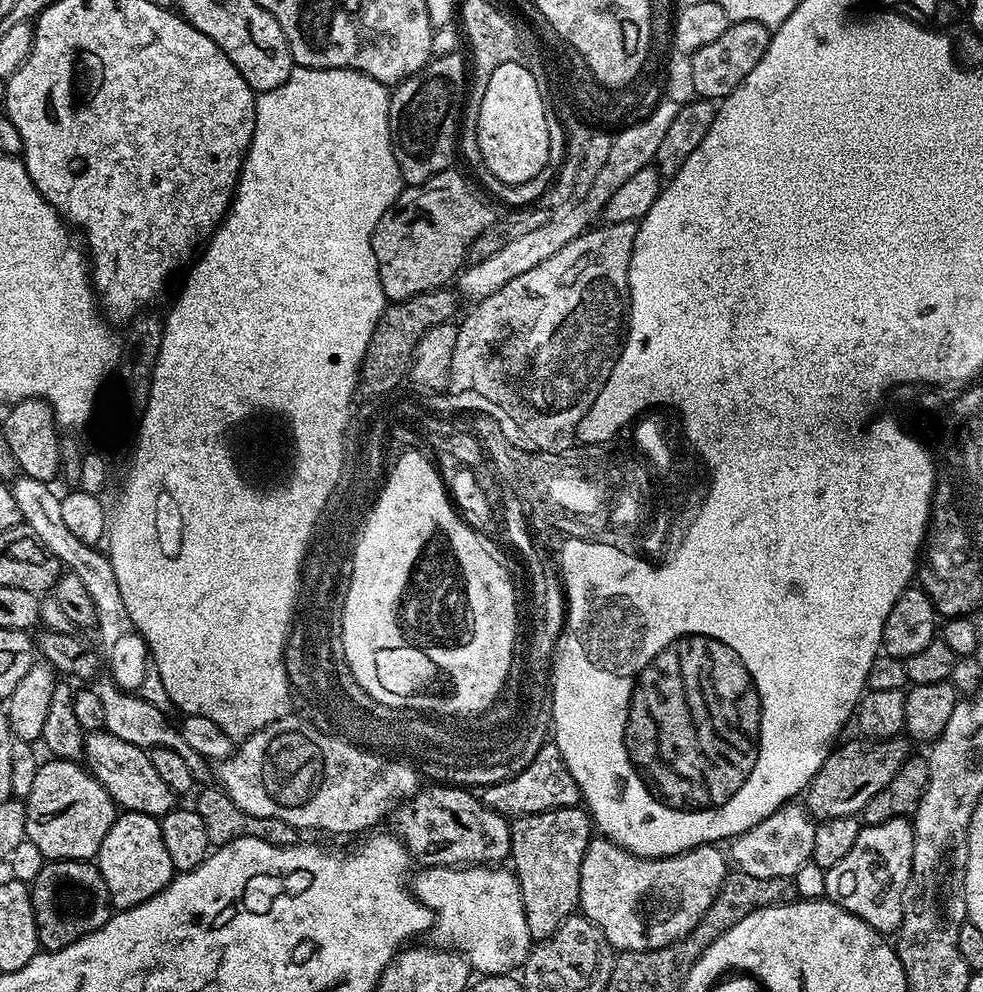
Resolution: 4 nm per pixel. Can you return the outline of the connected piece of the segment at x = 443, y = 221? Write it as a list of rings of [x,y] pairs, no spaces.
[[[456,171],[440,172],[424,184],[405,187],[378,222],[372,235],[372,249],[378,262],[385,301],[409,300],[411,296],[445,287],[448,279],[452,275],[453,279],[465,267],[470,242],[474,242],[474,238],[478,238],[478,234],[492,224],[494,213],[488,209],[487,202],[468,185],[467,178]]]

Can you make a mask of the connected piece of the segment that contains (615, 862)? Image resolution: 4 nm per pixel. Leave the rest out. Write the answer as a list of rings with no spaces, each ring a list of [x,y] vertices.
[[[593,838],[588,842],[588,849],[582,858],[582,874],[580,875],[580,906],[579,911],[590,922],[594,922],[594,926],[598,926],[598,930],[602,930],[602,934],[606,934],[609,944],[617,953],[621,952],[645,952],[646,950],[658,950],[670,946],[674,942],[678,942],[686,934],[690,934],[690,930],[694,930],[694,926],[698,926],[698,922],[706,914],[706,910],[710,910],[710,906],[714,902],[714,898],[718,894],[718,890],[722,886],[722,882],[727,878],[730,871],[730,860],[722,851],[719,852],[716,844],[699,844],[698,847],[690,852],[683,852],[677,856],[634,856],[627,852],[624,848],[619,848],[612,840],[603,838]]]

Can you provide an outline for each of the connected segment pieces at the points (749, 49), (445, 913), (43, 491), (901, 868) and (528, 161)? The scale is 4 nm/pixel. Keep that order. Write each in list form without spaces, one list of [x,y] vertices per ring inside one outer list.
[[[737,20],[729,23],[728,29],[715,42],[709,42],[702,46],[702,50],[692,53],[688,76],[692,79],[693,90],[696,91],[693,93],[713,102],[726,99],[730,93],[738,90],[746,74],[750,74],[750,70],[754,70],[754,66],[762,62],[762,54],[766,54],[771,41],[772,32],[762,22]]]
[[[461,866],[458,868],[424,868],[420,873],[415,873],[414,879],[411,881],[410,888],[417,900],[432,911],[434,923],[430,929],[430,936],[436,939],[435,947],[440,950],[451,950],[460,953],[468,962],[469,969],[475,970],[477,973],[485,976],[503,976],[505,974],[512,974],[517,971],[527,960],[529,952],[534,947],[534,942],[530,938],[530,930],[526,926],[526,910],[522,902],[522,894],[520,893],[520,884],[516,881],[515,875],[507,867],[504,866]]]
[[[21,474],[11,481],[10,487],[14,494],[14,502],[18,502],[20,519],[25,525],[28,523],[29,530],[33,532],[32,536],[53,557],[56,557],[67,571],[75,574],[82,582],[82,586],[86,586],[86,594],[90,594],[90,598],[94,598],[95,631],[100,632],[100,640],[104,643],[103,647],[111,648],[117,644],[121,637],[130,634],[134,629],[130,614],[122,603],[122,594],[118,591],[118,580],[114,578],[112,564],[107,555],[99,547],[86,544],[78,538],[74,538],[74,534],[70,534],[70,530],[66,527],[66,521],[62,518],[61,497],[55,496],[48,489],[51,487],[45,481],[35,480]]]
[[[907,819],[887,820],[861,827],[846,858],[842,858],[838,866],[827,869],[824,896],[842,910],[862,918],[862,922],[878,933],[899,933],[913,858],[914,834]]]
[[[506,62],[490,74],[490,86],[486,86],[486,94],[482,94],[482,106],[476,115],[476,137],[482,165],[504,184],[529,182],[548,166],[550,139],[546,109],[537,82],[525,67]]]

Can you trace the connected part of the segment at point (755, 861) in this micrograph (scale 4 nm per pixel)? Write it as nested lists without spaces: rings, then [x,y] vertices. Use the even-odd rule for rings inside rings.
[[[788,804],[780,807],[769,818],[763,819],[731,841],[732,848],[728,850],[728,854],[739,871],[758,878],[792,878],[797,870],[809,863],[813,852],[812,837],[808,834],[802,836],[802,822],[798,818],[792,818],[791,808]]]

